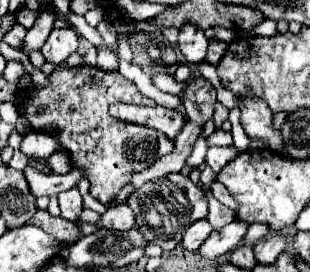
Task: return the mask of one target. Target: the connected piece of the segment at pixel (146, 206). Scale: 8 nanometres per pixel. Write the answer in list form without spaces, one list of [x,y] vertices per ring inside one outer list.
[[[170,174],[170,178],[162,178],[162,182],[150,182],[148,186],[142,186],[128,198],[128,206],[136,212],[136,226],[144,240],[158,244],[164,252],[172,252],[180,244],[186,226],[206,218],[208,214],[206,194],[182,174]]]

